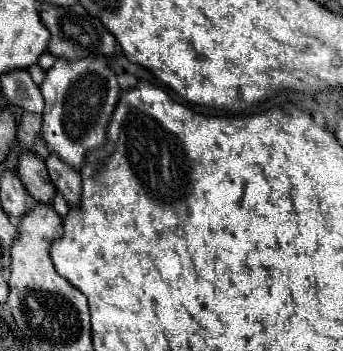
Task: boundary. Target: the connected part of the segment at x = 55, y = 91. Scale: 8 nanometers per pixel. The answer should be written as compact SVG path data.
M87 57L81 61L57 59L47 71L41 93L45 109L39 137L45 141L49 153L63 159L63 163L75 171L81 171L85 157L107 143L107 125L121 93L115 73L107 67L105 59L99 57Z

